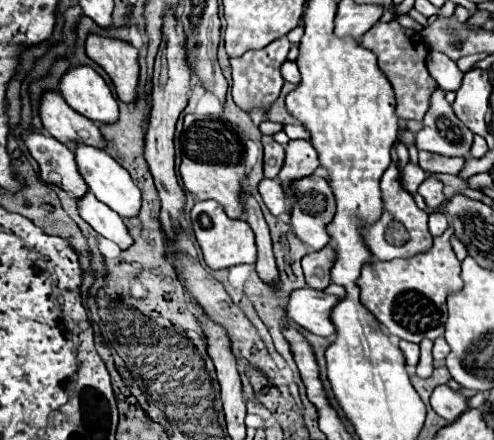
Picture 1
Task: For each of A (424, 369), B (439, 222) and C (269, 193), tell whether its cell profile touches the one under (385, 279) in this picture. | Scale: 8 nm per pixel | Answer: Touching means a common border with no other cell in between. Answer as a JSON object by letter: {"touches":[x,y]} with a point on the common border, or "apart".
{"A":{"touches":[426,338]},"B":{"touches":[443,232]},"C":"apart"}

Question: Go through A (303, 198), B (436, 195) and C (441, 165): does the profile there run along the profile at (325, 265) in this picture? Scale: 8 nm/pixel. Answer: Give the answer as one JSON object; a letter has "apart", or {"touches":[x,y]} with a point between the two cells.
{"A":{"touches":[320,249]},"B":"apart","C":"apart"}

